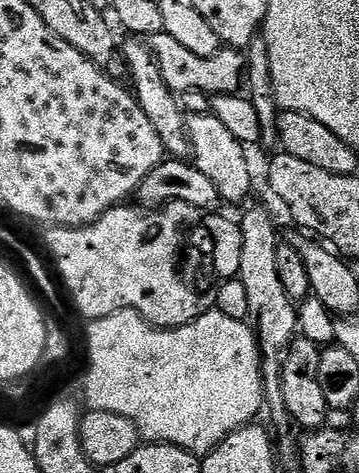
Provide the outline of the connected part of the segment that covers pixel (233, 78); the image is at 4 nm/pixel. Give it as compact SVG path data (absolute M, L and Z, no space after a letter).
M163 31L149 37L148 43L160 68L160 74L164 74L164 82L175 94L205 92L211 97L225 96L237 93L241 89L238 87L243 87L246 57L239 49L222 46L211 56L192 54L192 50L180 46L180 42L172 38L172 34Z

